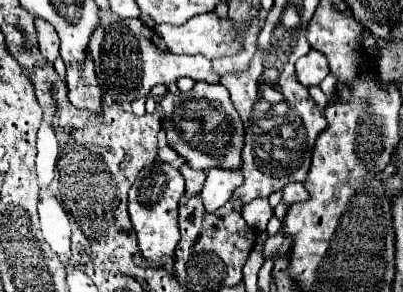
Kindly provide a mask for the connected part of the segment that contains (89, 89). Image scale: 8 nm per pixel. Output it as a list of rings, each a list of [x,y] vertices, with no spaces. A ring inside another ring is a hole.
[[[86,61],[82,69],[74,69],[74,65],[66,67],[66,83],[68,83],[68,99],[76,109],[88,109],[92,113],[102,111],[102,91],[98,87],[94,65]]]

